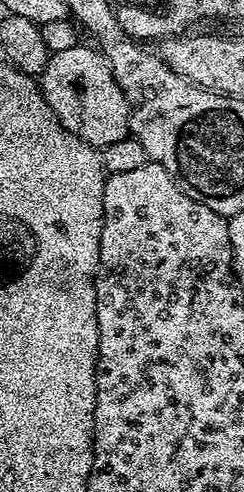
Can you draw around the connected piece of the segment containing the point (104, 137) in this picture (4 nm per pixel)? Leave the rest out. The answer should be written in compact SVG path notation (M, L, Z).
M80 43L69 47L69 51L50 54L41 74L41 92L53 115L70 133L89 143L97 151L106 145L128 140L131 127L131 106L127 104L107 58L98 48Z

